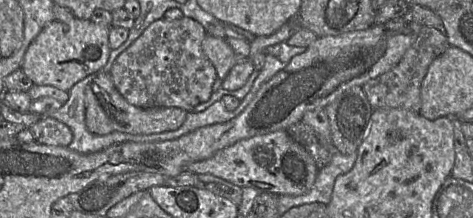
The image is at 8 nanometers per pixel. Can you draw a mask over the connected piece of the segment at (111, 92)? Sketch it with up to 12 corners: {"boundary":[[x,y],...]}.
{"boundary":[[110,74],[85,89],[89,132],[149,135],[177,130],[188,112],[139,108]]}

